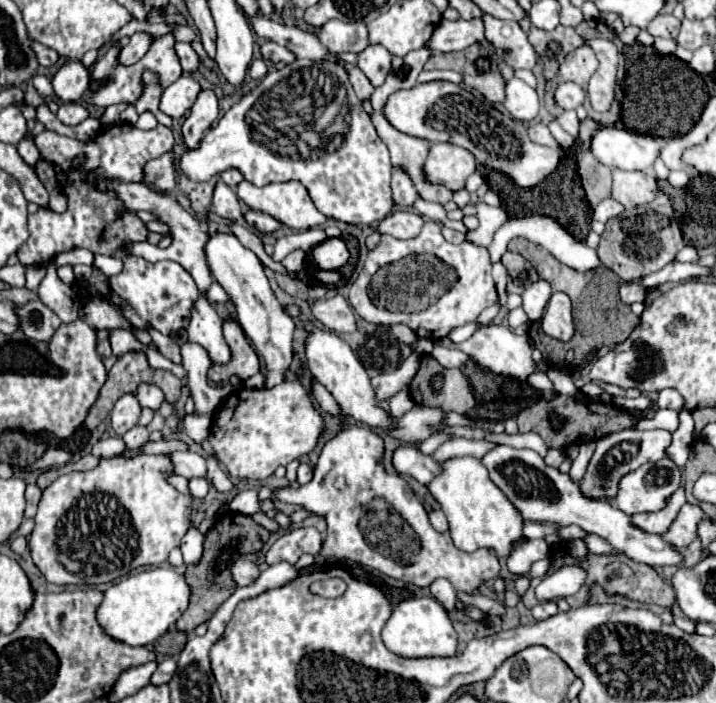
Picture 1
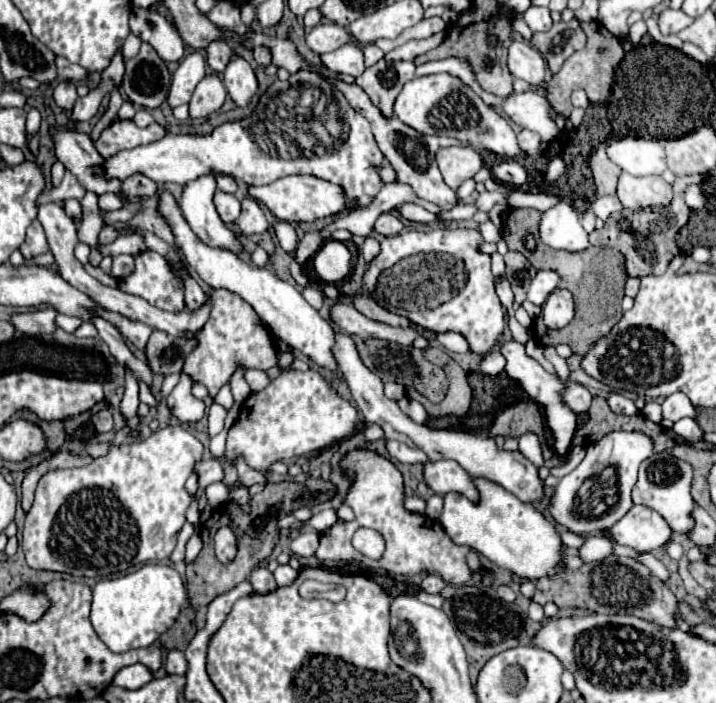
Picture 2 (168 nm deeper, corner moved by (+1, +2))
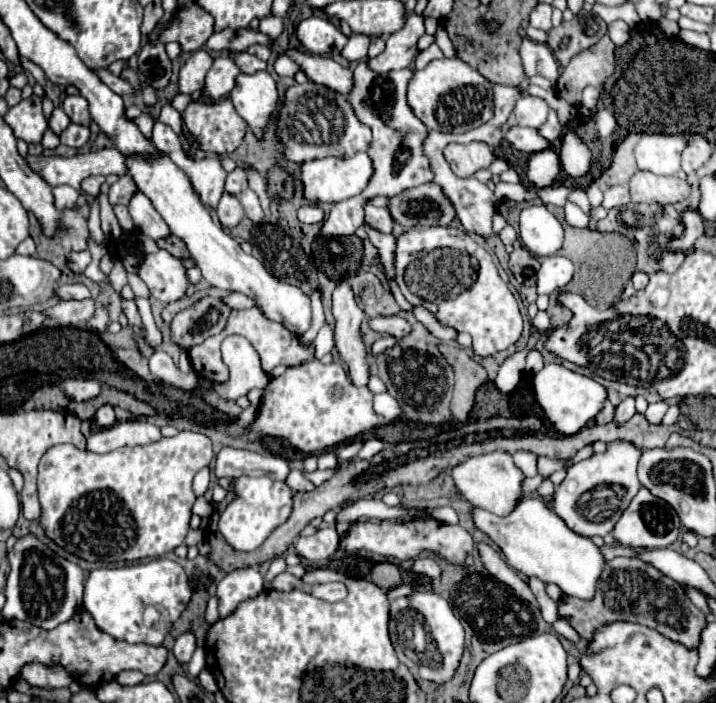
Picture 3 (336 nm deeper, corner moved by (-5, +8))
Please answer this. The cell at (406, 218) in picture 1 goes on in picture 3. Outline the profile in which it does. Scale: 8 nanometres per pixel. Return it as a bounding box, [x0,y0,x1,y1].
[366,205,394,233]

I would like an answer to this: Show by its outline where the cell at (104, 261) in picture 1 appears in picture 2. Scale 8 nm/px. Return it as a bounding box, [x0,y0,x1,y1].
[112,255,134,279]

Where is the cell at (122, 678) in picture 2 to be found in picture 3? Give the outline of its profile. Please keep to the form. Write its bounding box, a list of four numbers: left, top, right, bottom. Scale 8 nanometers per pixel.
[116,671,144,685]

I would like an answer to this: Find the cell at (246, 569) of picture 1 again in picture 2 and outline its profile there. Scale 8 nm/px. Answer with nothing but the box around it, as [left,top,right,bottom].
[250,565,278,593]

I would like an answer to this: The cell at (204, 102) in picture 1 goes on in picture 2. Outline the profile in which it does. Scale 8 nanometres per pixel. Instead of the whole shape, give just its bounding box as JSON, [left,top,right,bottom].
[190,75,228,117]

